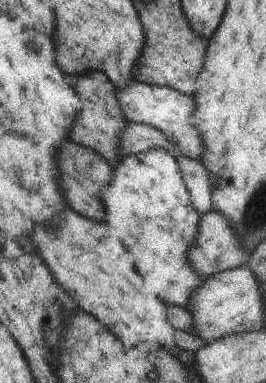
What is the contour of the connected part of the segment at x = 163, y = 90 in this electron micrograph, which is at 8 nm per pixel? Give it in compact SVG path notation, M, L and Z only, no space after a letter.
M130 81L127 86L115 89L115 96L126 122L144 124L158 129L181 151L182 156L198 160L202 153L199 131L187 122L193 110L193 99L166 86L148 85Z

